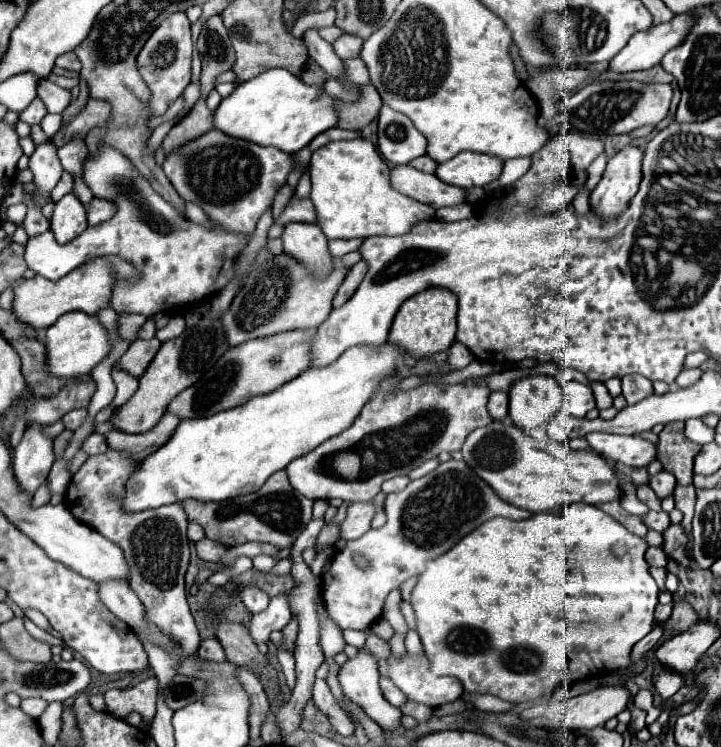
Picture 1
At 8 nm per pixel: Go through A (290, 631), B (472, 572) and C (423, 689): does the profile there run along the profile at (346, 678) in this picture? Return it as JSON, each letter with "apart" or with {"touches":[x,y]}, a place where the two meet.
{"A":"apart","B":"apart","C":{"touches":[377,668]}}

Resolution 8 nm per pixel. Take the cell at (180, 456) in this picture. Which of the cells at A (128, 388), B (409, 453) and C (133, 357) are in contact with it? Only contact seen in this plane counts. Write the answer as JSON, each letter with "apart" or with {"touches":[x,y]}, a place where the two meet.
{"A":"apart","B":{"touches":[343,429]},"C":"apart"}

